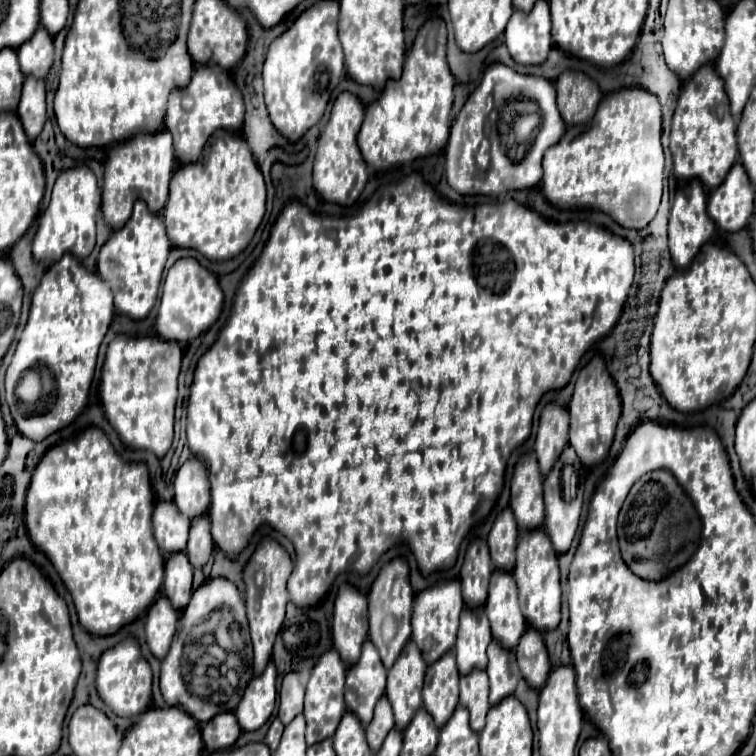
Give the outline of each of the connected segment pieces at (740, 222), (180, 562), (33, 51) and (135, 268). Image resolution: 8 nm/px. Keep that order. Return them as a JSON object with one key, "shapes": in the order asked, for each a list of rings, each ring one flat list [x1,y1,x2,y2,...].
{"shapes":[[[741,164,731,166,723,186,709,192,707,212,715,224,727,232,741,230,755,208,755,190]],[[185,552,171,554,171,558,165,560,165,582,163,582,163,594,171,598,171,604,181,610,187,606,191,598,191,582,193,582,193,566]],[[39,26,35,34,17,50,21,70,35,78,47,78,53,64,53,36]],[[137,200,127,224,109,236,109,240,101,246,97,258,97,274,111,286,115,310,119,314,127,314,133,320,141,320,149,314,157,300,169,248,171,242,167,238,167,232,163,230,163,218,147,210,147,204,143,200]]]}

